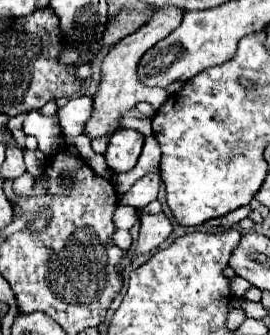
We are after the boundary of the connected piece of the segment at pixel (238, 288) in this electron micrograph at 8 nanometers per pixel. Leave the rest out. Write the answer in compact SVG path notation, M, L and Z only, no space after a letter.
M233 277L231 279L231 293L233 297L239 297L239 295L245 295L247 289L251 289L253 285L247 281L247 279L241 279L241 277Z

